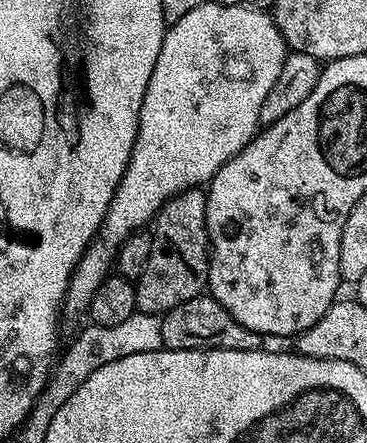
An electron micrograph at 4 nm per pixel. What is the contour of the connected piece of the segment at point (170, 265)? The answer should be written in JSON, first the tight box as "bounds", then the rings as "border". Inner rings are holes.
{"bounds":[135,188,209,314],"border":[[[189,188],[177,196],[170,196],[161,211],[155,217],[151,228],[151,258],[147,258],[147,266],[143,274],[135,282],[137,289],[137,311],[164,314],[175,310],[183,302],[202,295],[209,283],[209,231],[205,228],[207,222],[207,198],[201,188]]]}

